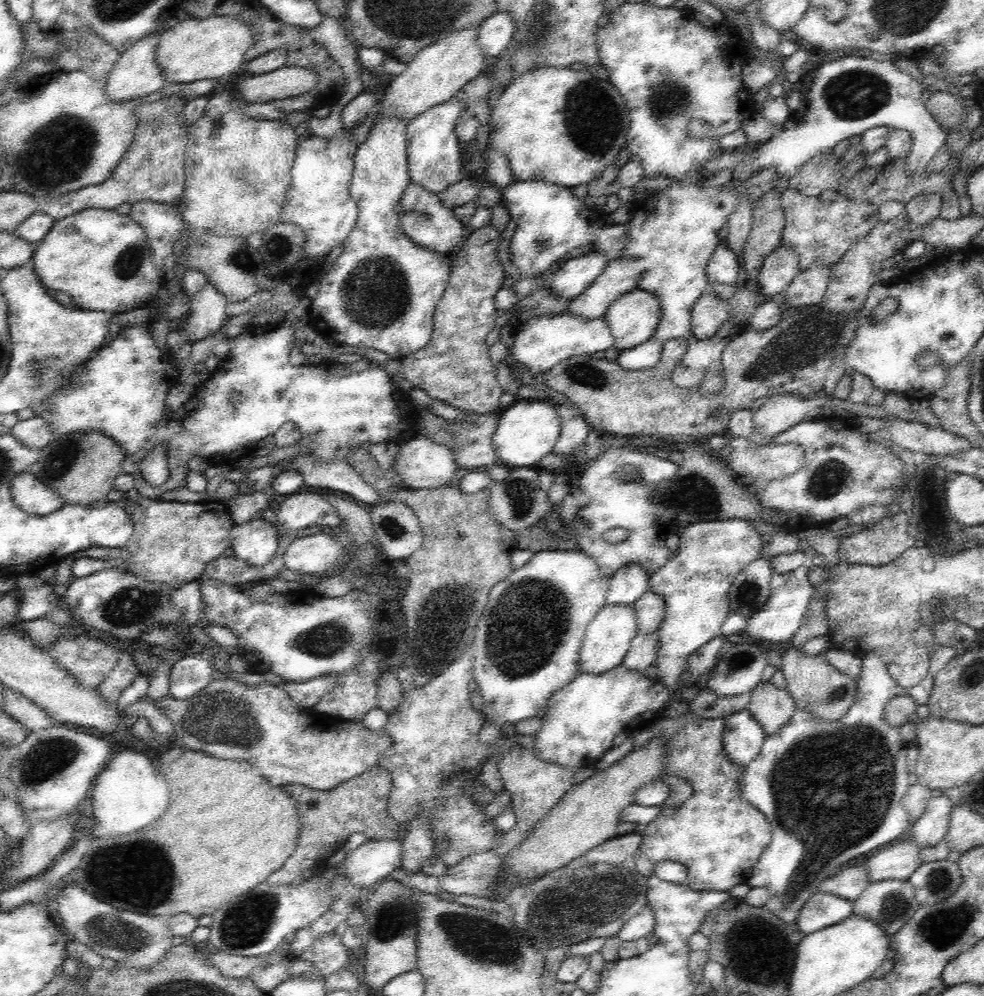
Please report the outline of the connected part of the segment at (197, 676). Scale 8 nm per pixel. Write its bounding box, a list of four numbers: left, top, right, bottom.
[170,654,213,700]

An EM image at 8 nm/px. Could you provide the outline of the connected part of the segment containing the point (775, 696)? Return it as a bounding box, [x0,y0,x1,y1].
[746,681,797,735]

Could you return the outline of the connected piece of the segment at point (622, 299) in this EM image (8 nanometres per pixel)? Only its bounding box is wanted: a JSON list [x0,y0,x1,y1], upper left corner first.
[604,288,662,350]

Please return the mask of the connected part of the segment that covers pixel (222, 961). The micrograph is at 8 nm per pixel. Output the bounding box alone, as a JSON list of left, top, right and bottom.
[209,951,267,978]

